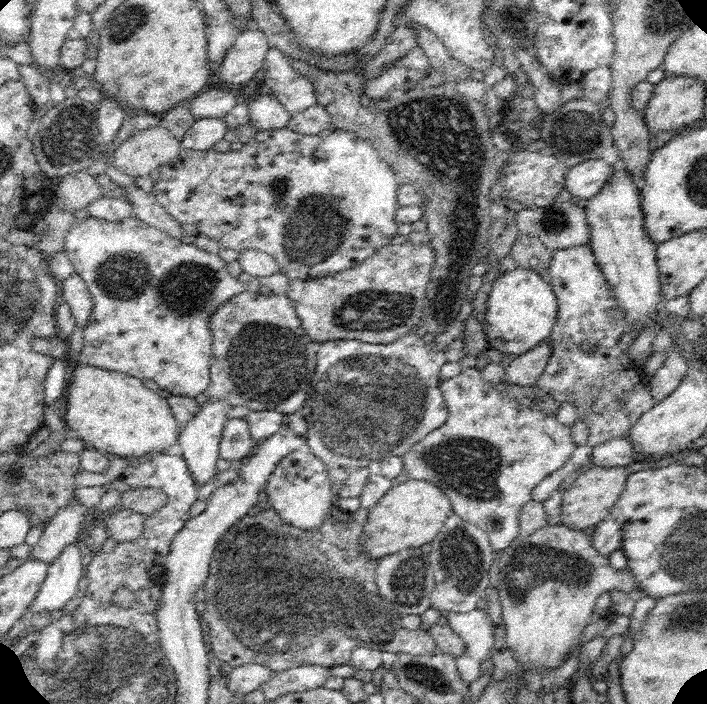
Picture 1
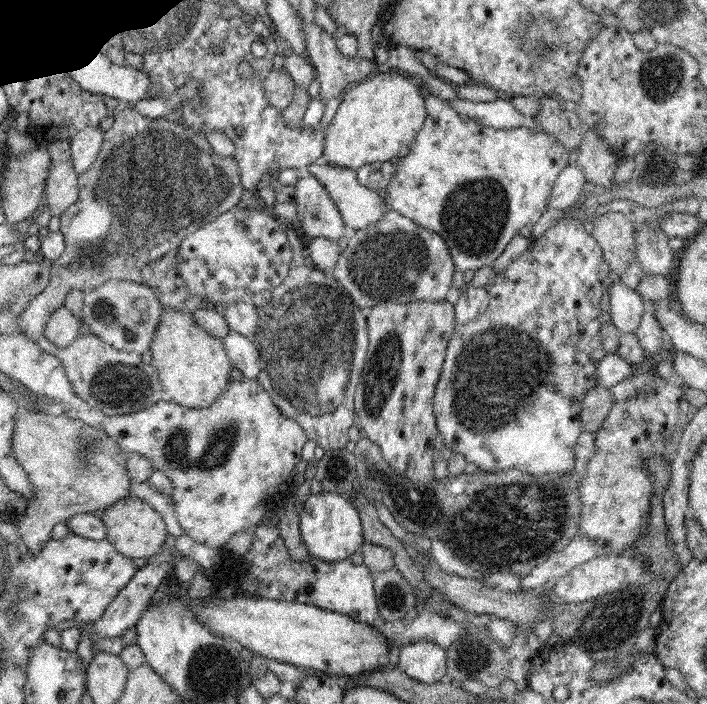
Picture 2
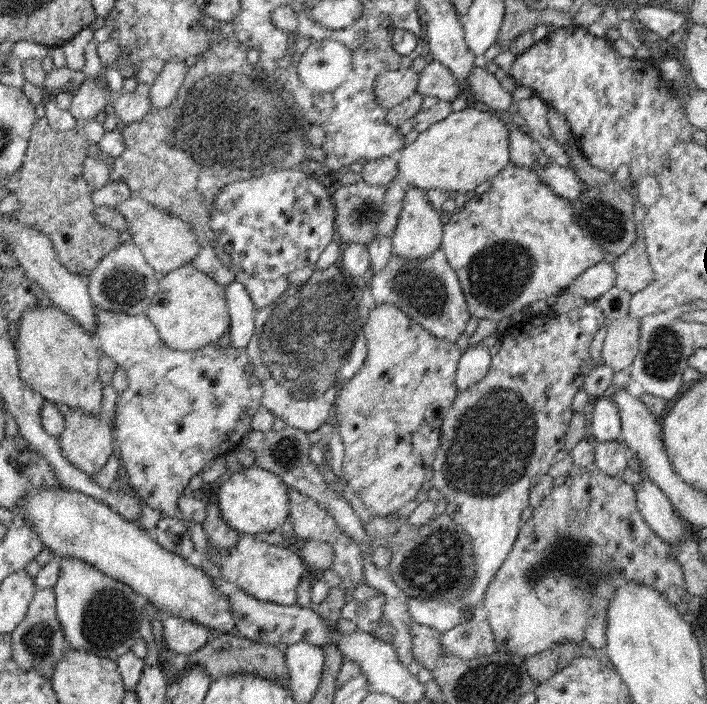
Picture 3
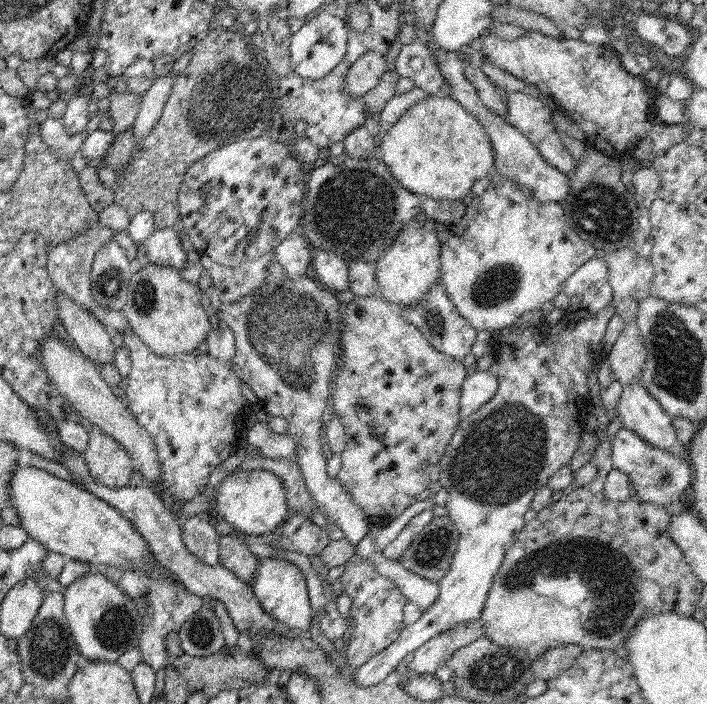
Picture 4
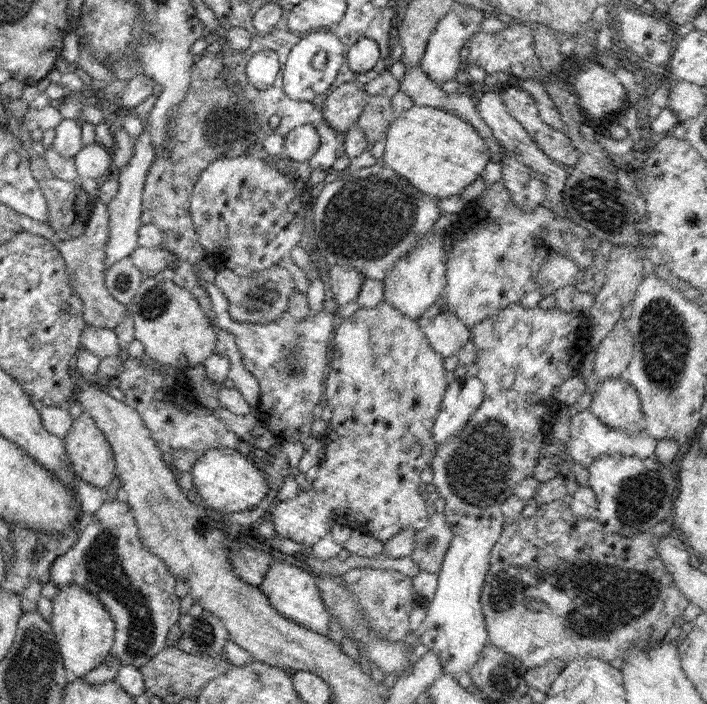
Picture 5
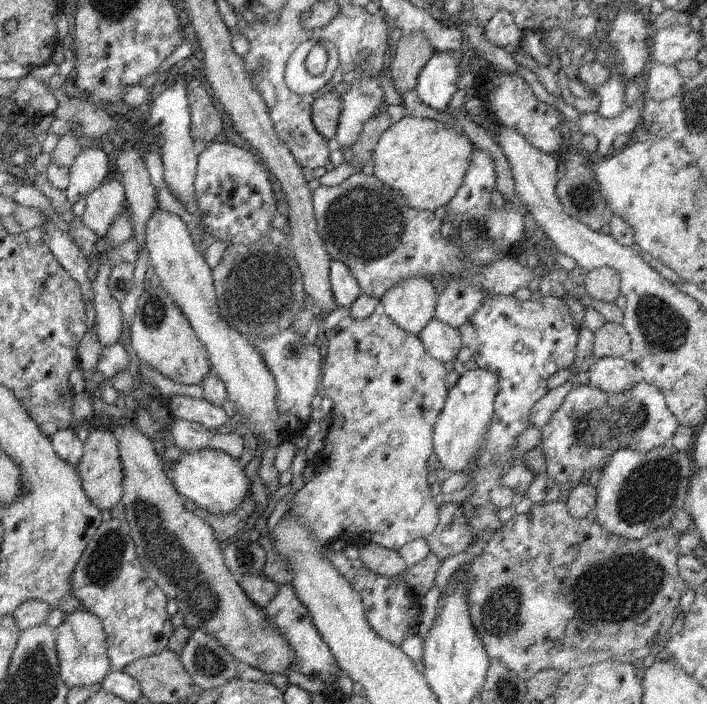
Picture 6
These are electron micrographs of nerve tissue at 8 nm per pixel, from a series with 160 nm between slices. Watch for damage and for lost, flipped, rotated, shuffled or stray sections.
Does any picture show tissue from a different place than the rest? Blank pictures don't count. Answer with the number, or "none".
none

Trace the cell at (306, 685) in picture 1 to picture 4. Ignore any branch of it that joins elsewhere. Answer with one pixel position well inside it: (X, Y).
(125, 108)

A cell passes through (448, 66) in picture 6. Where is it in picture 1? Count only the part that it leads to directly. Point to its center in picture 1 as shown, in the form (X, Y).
(9, 529)

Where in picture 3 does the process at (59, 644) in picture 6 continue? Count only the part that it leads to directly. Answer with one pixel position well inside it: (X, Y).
(98, 615)

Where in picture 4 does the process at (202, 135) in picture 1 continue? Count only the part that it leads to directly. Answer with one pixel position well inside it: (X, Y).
(660, 477)

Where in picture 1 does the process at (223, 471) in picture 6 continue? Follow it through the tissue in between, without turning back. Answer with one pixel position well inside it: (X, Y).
(520, 311)

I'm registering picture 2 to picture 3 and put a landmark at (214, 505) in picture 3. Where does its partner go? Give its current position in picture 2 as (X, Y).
(293, 545)

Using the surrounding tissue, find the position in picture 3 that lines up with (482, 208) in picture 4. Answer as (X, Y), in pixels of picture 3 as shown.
(484, 202)

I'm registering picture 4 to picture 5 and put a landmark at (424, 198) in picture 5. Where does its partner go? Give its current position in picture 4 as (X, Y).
(416, 204)

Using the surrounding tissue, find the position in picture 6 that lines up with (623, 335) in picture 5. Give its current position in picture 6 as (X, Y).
(622, 327)

